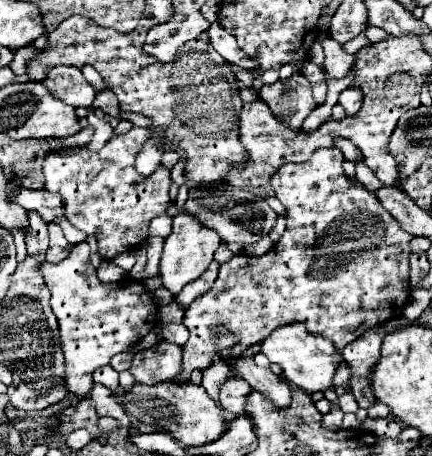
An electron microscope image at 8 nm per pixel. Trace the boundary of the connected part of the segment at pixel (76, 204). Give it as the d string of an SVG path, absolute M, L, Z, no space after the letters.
M132 127L124 135L112 137L100 151L82 147L78 153L50 153L44 159L46 189L60 193L64 199L66 219L80 231L98 237L98 249L104 259L132 251L148 237L148 225L154 217L164 215L170 203L170 171L158 167L152 177L142 177L134 169L134 159L148 139L148 129Z

